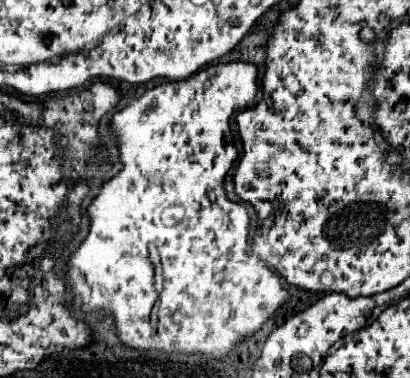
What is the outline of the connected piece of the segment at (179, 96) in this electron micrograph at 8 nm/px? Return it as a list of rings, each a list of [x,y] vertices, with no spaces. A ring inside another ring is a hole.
[[[228,62],[228,64],[206,66],[186,80],[164,82],[152,90],[146,90],[138,100],[128,104],[124,110],[116,112],[112,118],[112,130],[118,136],[122,170],[118,172],[116,178],[112,178],[110,182],[106,182],[102,186],[100,196],[96,196],[94,202],[90,204],[90,208],[88,208],[88,214],[92,220],[90,234],[82,242],[78,252],[70,258],[70,266],[76,266],[80,272],[84,272],[88,278],[88,284],[90,284],[90,306],[82,306],[82,308],[84,310],[104,308],[106,312],[114,314],[118,336],[126,348],[212,354],[216,358],[222,358],[224,354],[232,352],[242,342],[242,338],[254,334],[280,308],[280,304],[284,304],[288,300],[288,292],[280,286],[280,278],[274,276],[274,272],[270,268],[266,268],[266,264],[258,256],[254,256],[254,252],[250,252],[250,244],[248,244],[250,216],[248,216],[248,210],[242,204],[230,202],[224,194],[224,176],[238,156],[238,150],[236,150],[232,134],[230,134],[230,116],[236,110],[244,110],[246,106],[250,106],[254,102],[254,96],[258,92],[256,76],[258,76],[258,68],[254,64]]]

